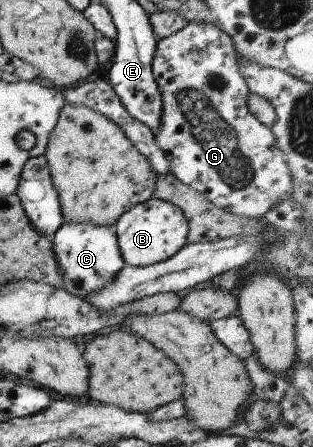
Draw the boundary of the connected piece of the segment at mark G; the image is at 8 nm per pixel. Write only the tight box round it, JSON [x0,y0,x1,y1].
[153,22,293,218]

